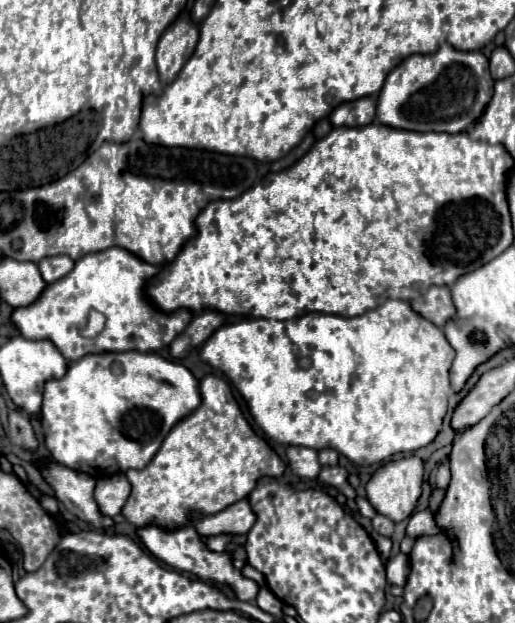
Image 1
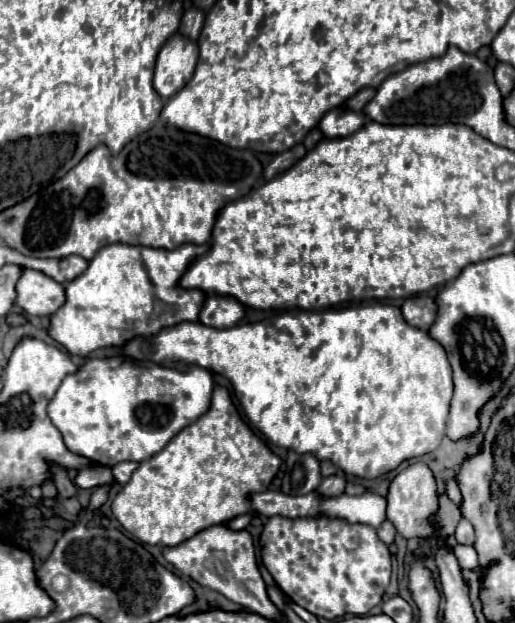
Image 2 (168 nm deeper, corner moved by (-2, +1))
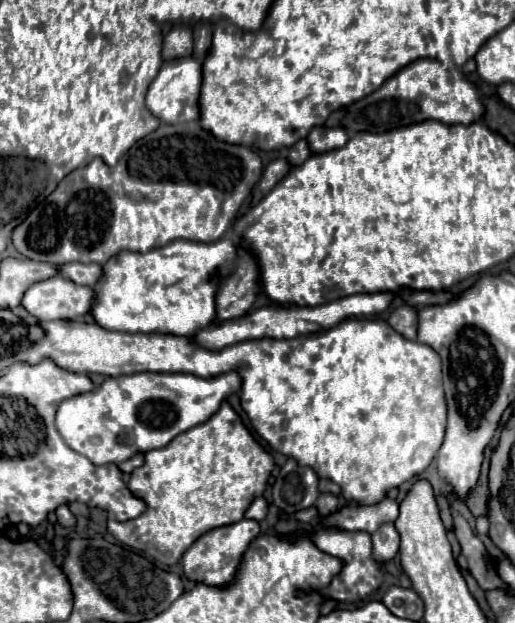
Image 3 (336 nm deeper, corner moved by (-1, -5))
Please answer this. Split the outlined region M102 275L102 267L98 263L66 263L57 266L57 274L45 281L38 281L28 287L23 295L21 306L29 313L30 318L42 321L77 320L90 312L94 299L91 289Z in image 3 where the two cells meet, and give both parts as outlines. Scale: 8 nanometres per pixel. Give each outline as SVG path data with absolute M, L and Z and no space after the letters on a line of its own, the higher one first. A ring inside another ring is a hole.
M66 263L57 266L57 275L83 287L92 288L101 278L102 267L98 263Z
M60 275L28 287L21 306L42 321L77 320L90 312L94 290Z

